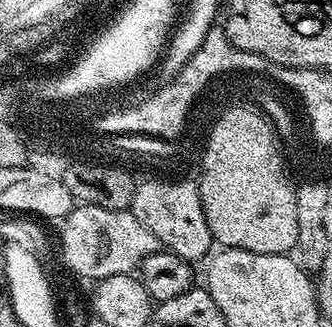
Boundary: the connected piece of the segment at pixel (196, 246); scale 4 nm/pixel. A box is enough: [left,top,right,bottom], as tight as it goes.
[131,177,214,264]

